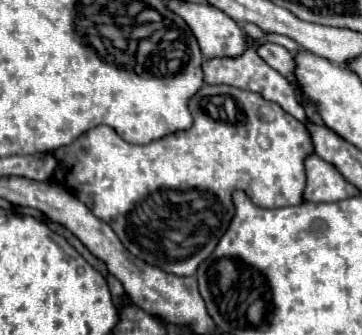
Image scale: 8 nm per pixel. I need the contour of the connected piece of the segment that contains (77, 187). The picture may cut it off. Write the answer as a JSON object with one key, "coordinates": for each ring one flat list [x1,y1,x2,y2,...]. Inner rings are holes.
{"coordinates":[[206,83,190,99,190,107,194,117,194,125,190,129,166,135,148,145,126,143,112,127,98,125,78,137,74,143,56,151,56,159,60,161,54,175,56,183,72,187,72,195,80,197,80,201,98,219,106,221,132,255,174,275,194,275,198,265,216,249,220,237,226,233,234,217,232,193,236,189,246,191,256,205,264,205,268,209,304,203,304,161,314,153,312,135,306,125,296,121,290,113,284,113,284,109,280,109,280,105,274,101,260,97,260,93,230,85],[214,95,230,95,244,113,246,121,234,125,222,121,220,117,212,117,206,107,206,97]]}

